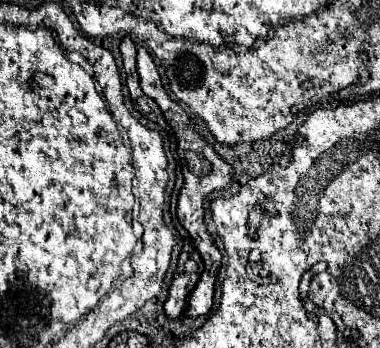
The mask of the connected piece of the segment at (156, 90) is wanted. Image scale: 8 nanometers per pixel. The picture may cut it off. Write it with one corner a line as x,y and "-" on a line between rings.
137,45
137,73
139,73
139,83
141,83
141,89
147,97
153,97
155,103
161,107
165,119
169,121
169,125
173,127
175,131
175,137
177,137
177,151
179,151
179,161
181,161
181,171
183,171
183,177
185,177
185,185
183,189
179,191
179,205
177,205
177,217
179,217
179,223
189,231
189,235
193,237
193,243
197,247
197,251
201,253
203,257
203,263
205,263
205,269
199,277
199,283
197,287
193,289
191,297
189,297
189,307
187,307
187,313
189,317
199,317
199,315
207,315
211,311
211,305
213,305
213,289
215,289
215,279
217,279
217,271
221,267
221,253
211,237
211,233
207,231
207,225
205,225
205,209
203,209
203,199
213,193
213,191
219,191
219,189
227,189
233,181
233,167
221,159
217,155
217,151
205,141
205,137
195,129
195,125
191,123
191,117
183,111
183,107
179,103
175,103
167,91
163,89
163,83
161,83
161,77
157,73
157,67
151,59
151,55
147,53
145,47

